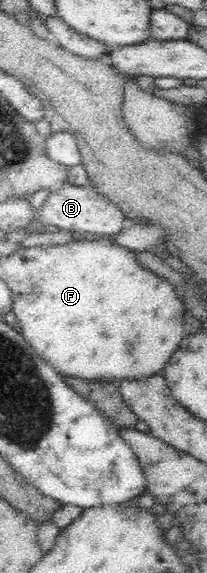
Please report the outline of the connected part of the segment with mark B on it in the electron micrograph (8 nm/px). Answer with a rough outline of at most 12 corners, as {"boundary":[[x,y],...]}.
{"boundary":[[93,186],[51,190],[37,210],[50,230],[113,237],[123,212]]}

